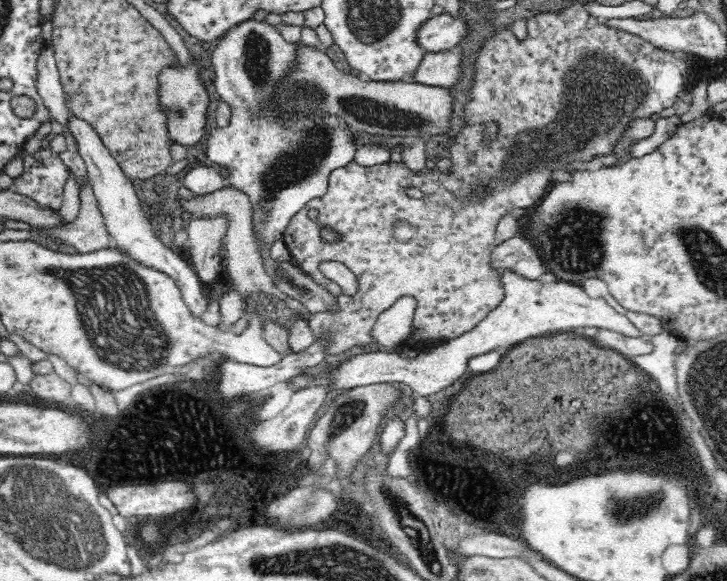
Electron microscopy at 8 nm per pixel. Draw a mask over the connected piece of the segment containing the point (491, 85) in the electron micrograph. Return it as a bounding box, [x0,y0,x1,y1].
[282,3,693,354]

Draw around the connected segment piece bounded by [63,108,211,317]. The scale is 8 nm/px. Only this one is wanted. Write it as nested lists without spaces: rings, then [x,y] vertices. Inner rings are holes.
[[[69,108],[66,118],[63,122],[65,124],[63,125],[63,132],[76,143],[77,151],[85,162],[86,174],[98,201],[106,234],[110,238],[110,246],[130,262],[160,272],[168,279],[172,279],[176,287],[179,288],[184,303],[192,313],[199,317],[211,303],[204,299],[202,282],[200,282],[201,279],[195,269],[188,266],[189,262],[183,253],[175,248],[170,248],[168,245],[165,246],[162,238],[156,236],[156,228],[144,213],[134,184],[125,177],[119,162],[103,144],[94,127],[88,121],[74,114],[74,111],[70,111]]]

